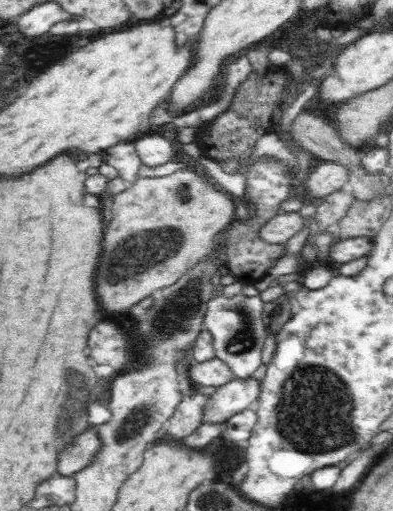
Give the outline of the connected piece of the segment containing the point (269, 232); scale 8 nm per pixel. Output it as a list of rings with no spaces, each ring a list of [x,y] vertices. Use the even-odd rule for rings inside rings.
[[[281,213],[269,219],[269,222],[259,229],[259,236],[266,243],[286,243],[307,223],[311,223],[311,229],[314,230],[314,219],[307,220],[300,213]]]

